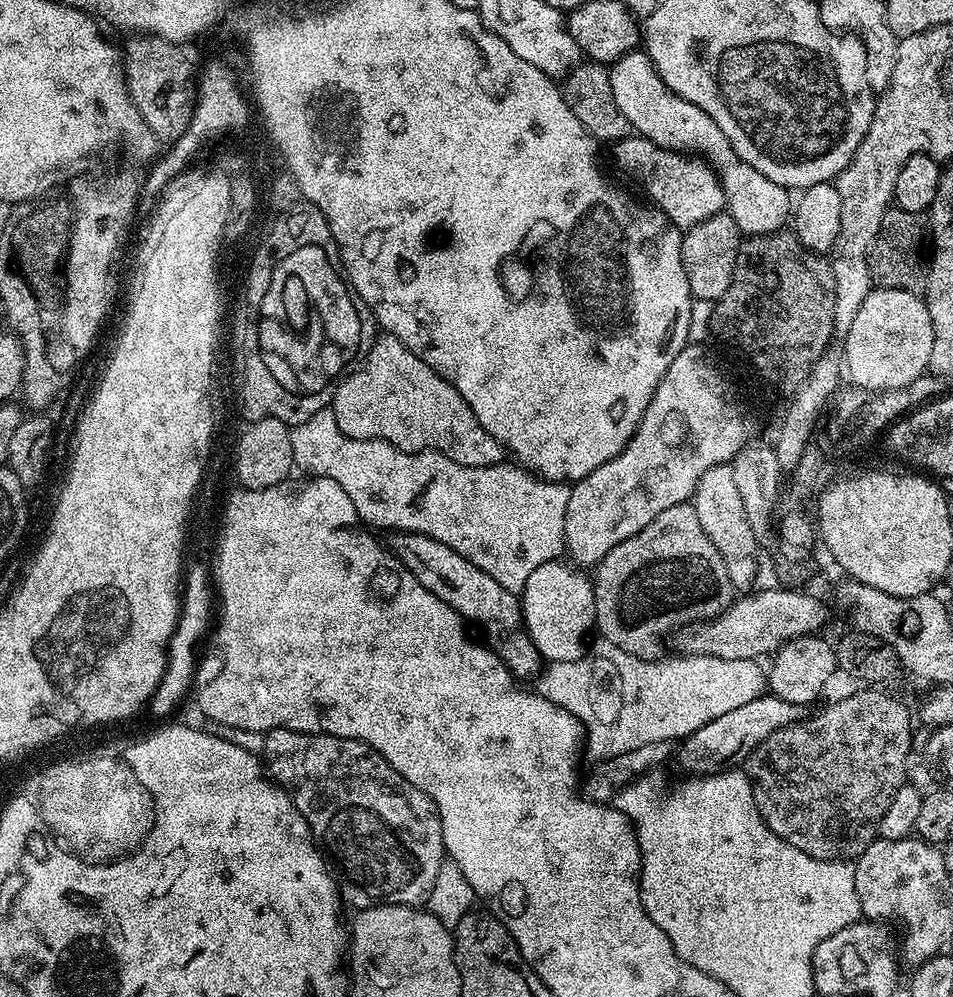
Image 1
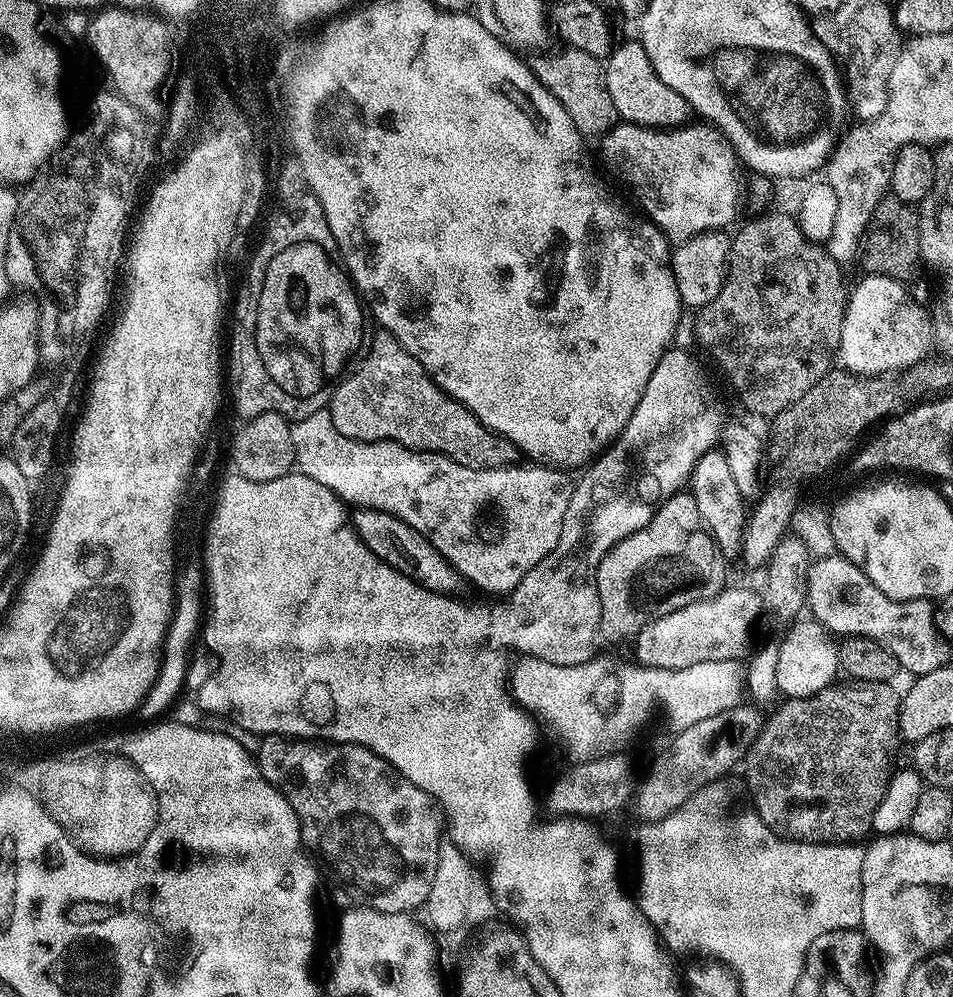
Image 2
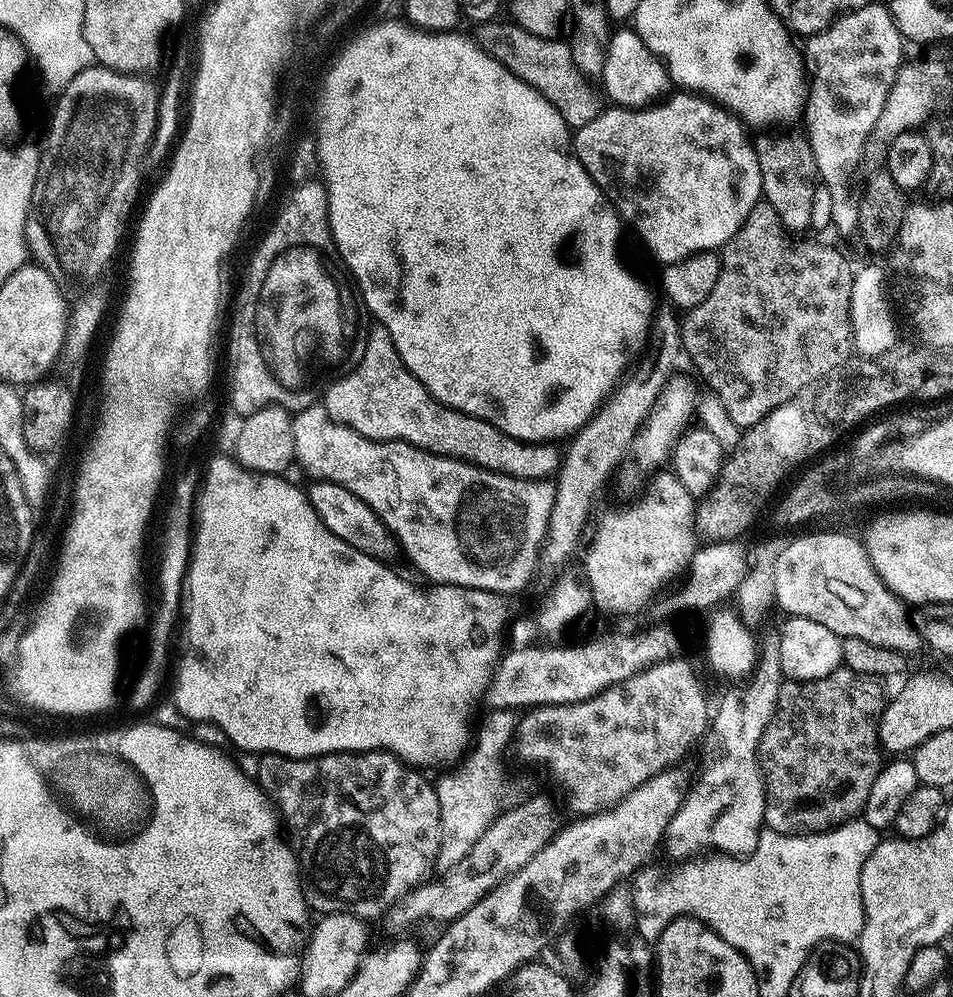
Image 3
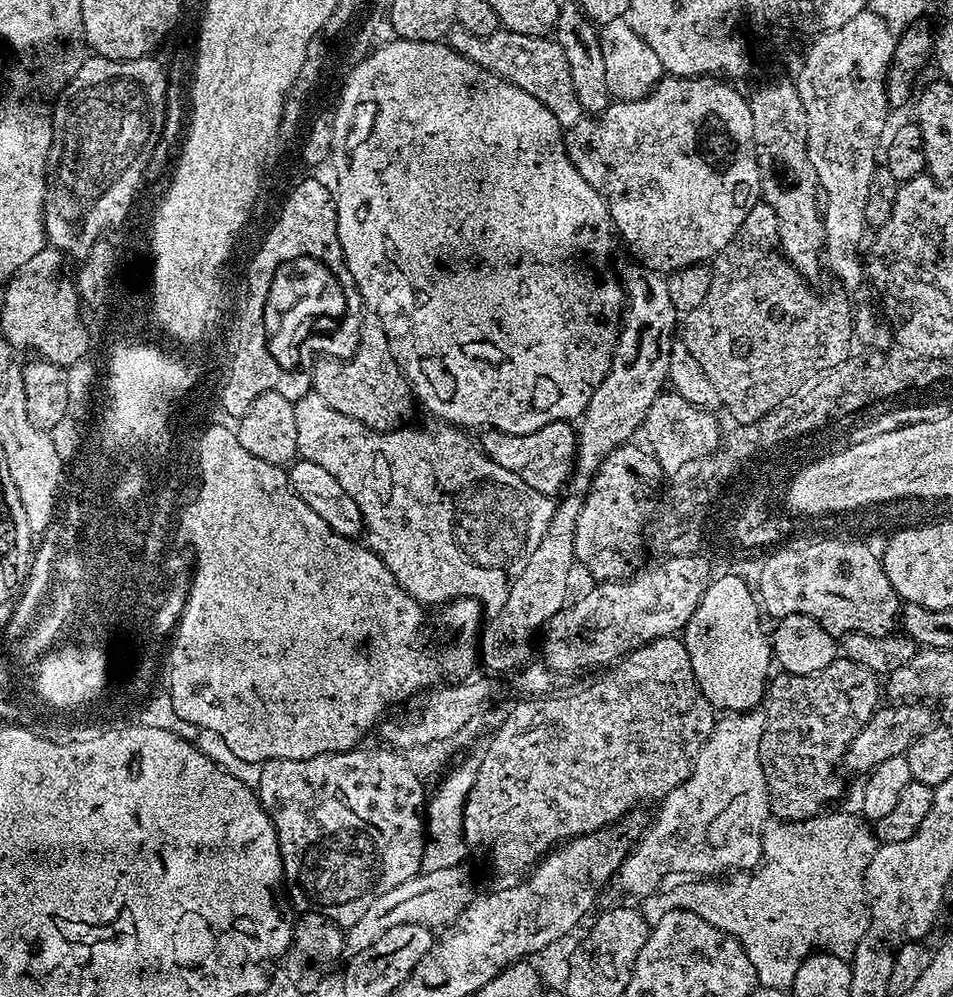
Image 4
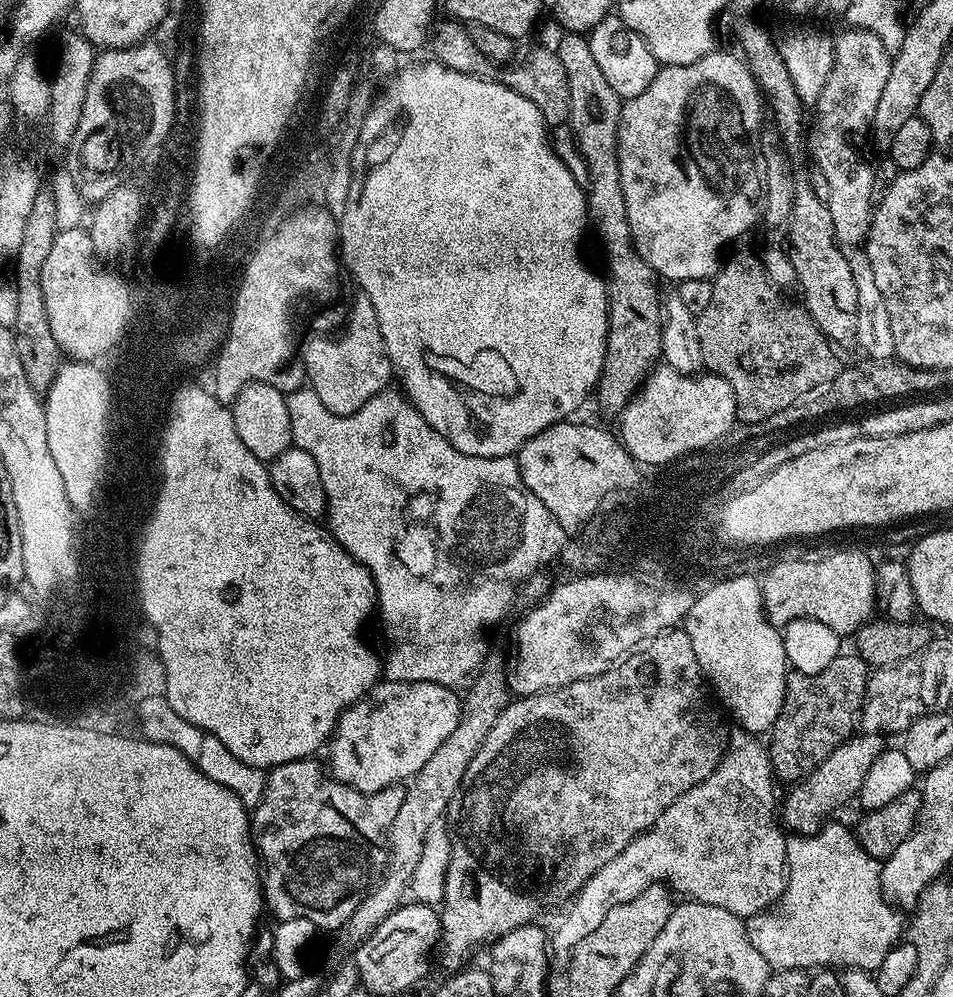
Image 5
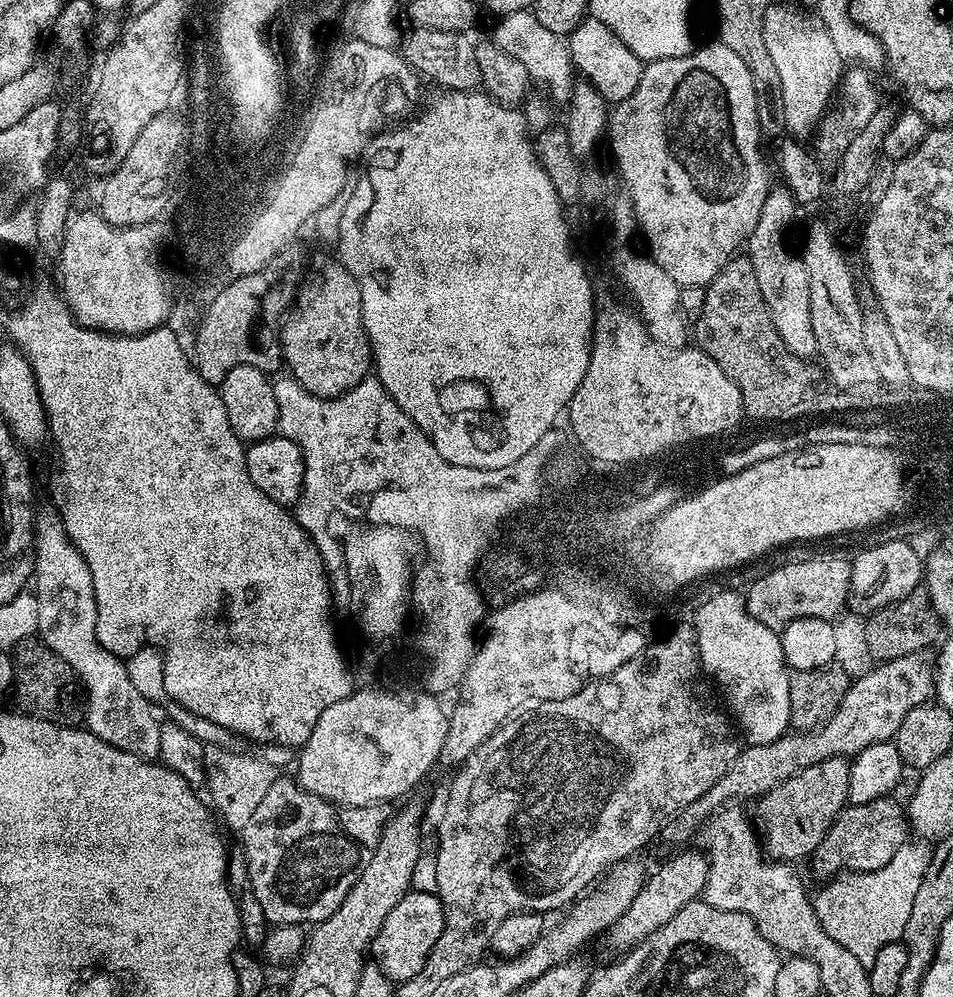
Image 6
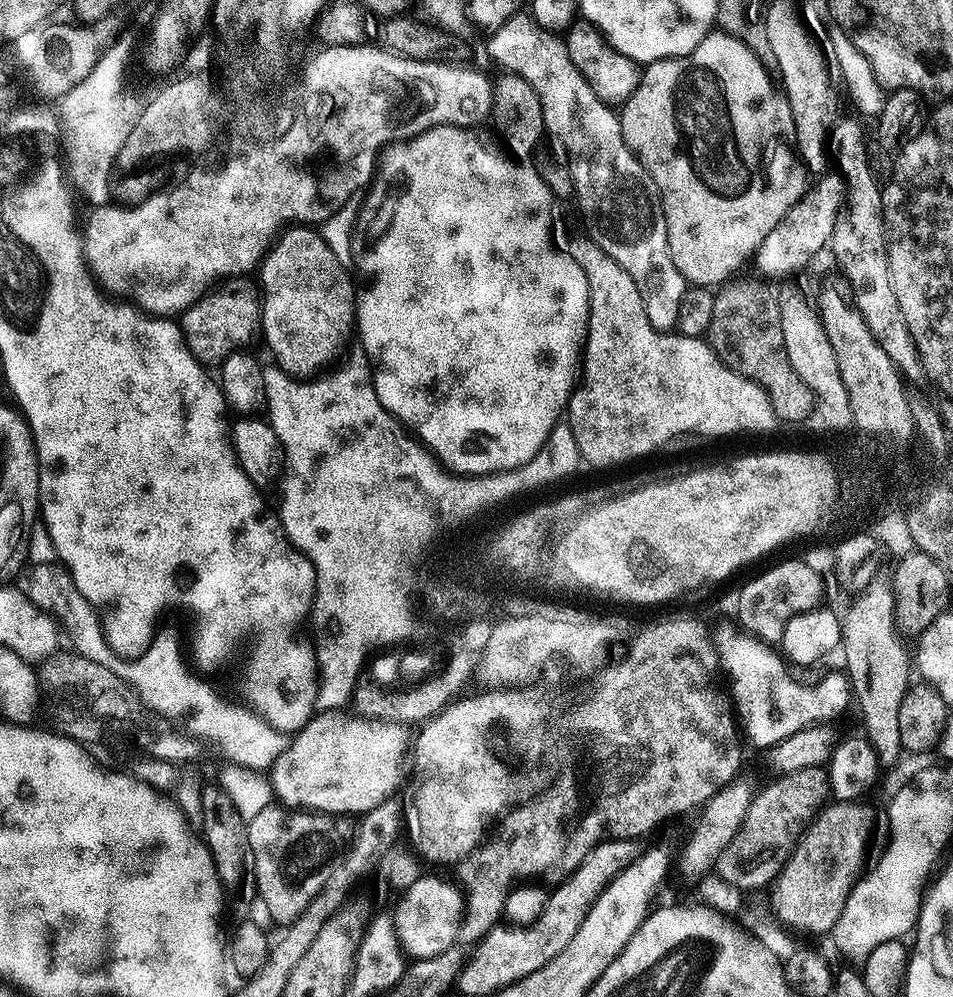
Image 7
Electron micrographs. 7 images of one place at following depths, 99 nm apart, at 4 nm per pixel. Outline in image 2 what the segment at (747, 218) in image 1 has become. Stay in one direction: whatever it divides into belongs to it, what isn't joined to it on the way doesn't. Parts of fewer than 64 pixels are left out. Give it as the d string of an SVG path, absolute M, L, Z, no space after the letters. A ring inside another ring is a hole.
M632 38L625 44L617 43L613 47L612 55L607 57L604 64L604 77L606 90L610 90L610 99L621 121L640 124L643 128L679 128L689 123L690 109L686 98L682 98L678 90L670 90L670 86L658 78L639 39Z

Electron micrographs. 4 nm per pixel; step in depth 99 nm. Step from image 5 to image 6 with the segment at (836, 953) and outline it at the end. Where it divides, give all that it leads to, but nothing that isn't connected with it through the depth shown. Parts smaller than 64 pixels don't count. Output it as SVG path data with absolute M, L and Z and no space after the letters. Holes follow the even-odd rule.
M909 839L898 854L886 862L886 866L873 872L841 874L829 879L829 884L817 896L815 893L811 897L826 934L830 934L838 946L846 946L846 950L850 950L864 968L871 966L874 954L878 954L882 946L895 944L903 937L914 898L918 895L918 886L922 886L933 851L933 845L927 839Z

